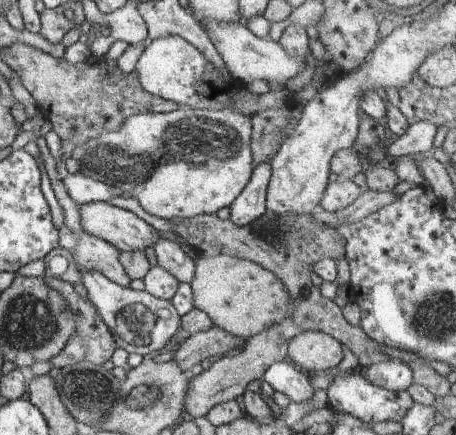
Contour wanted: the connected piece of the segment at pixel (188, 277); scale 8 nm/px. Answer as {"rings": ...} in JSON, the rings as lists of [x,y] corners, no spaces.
{"rings":[[[158,238],[153,246],[158,266],[170,272],[180,283],[191,283],[195,275],[193,261],[178,243],[165,238]]]}

